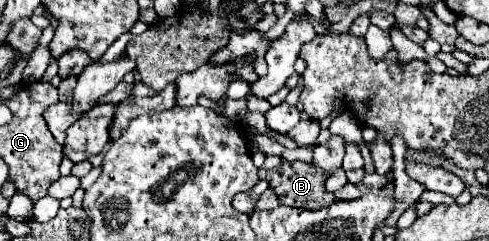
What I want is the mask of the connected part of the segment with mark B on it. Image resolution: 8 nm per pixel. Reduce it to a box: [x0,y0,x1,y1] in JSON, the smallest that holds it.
[269,162,335,210]

